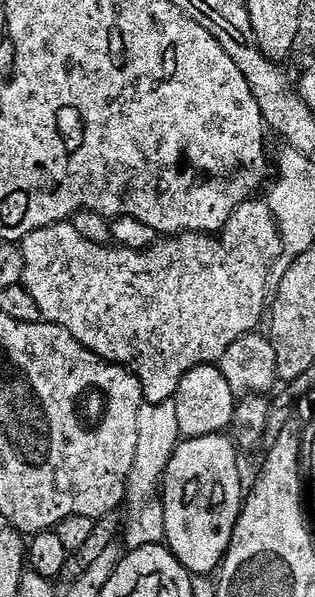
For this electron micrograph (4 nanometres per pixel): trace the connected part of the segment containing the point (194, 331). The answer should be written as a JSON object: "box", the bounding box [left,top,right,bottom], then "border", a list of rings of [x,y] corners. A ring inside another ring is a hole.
{"box":[20,200,281,402],"border":[[[246,200],[230,216],[230,220],[218,236],[211,234],[189,234],[187,232],[175,236],[165,237],[163,240],[157,240],[153,246],[146,247],[145,250],[127,250],[124,246],[109,244],[99,246],[86,240],[67,221],[54,223],[52,226],[38,228],[37,231],[30,232],[20,246],[20,251],[24,257],[24,280],[23,285],[27,286],[28,291],[34,300],[38,303],[40,317],[45,322],[52,322],[55,326],[66,328],[74,340],[81,342],[90,352],[94,352],[100,358],[105,358],[107,362],[114,362],[118,366],[124,367],[130,373],[135,374],[140,382],[140,387],[144,389],[144,397],[148,402],[166,402],[175,399],[178,384],[196,366],[215,363],[242,336],[253,333],[256,326],[266,314],[266,303],[270,298],[270,286],[268,290],[268,273],[272,270],[272,261],[276,258],[276,253],[281,253],[280,229],[276,223],[276,217],[272,211],[271,205],[267,201],[252,202]]]}

